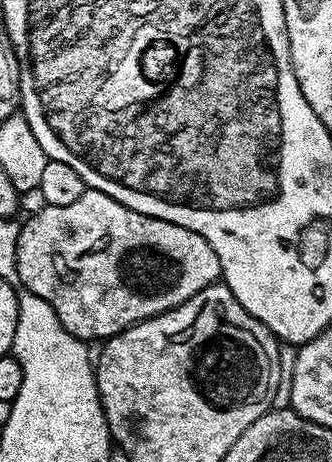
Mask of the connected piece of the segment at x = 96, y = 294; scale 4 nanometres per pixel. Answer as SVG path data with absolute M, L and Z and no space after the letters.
M87 189L79 197L79 201L71 201L71 205L55 205L54 207L45 205L42 208L42 211L35 212L29 220L21 223L21 232L17 238L17 277L20 286L35 293L35 297L43 297L43 301L47 301L47 305L51 305L51 309L55 309L55 317L59 317L63 329L67 329L67 333L71 333L76 339L86 341L110 339L112 335L126 331L128 327L134 327L145 319L183 305L183 301L195 297L195 293L207 289L212 283L221 279L219 257L215 257L215 249L211 249L211 245L207 245L207 241L203 237L199 237L199 233L195 233L191 229L183 229L183 225L175 225L171 221L135 213L135 209L115 201L102 191Z

